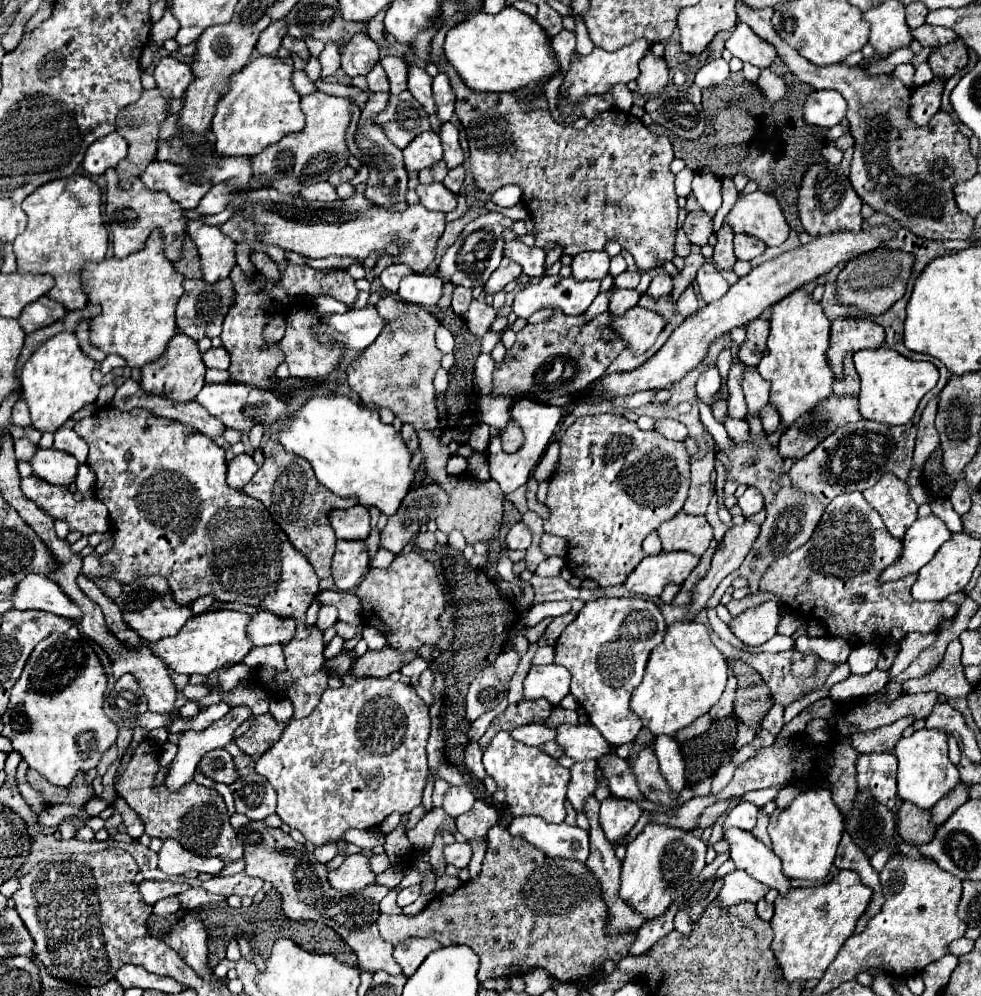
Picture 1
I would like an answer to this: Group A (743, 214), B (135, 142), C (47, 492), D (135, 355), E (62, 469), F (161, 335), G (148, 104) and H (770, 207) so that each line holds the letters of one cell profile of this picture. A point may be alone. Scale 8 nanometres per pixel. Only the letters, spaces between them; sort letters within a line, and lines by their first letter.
A H
B G
C
D F
E

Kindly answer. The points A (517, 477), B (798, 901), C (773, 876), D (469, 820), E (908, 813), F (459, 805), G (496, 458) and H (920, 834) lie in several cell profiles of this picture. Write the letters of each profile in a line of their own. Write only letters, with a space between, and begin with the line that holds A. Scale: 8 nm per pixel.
A G
B
C
D
E H
F

